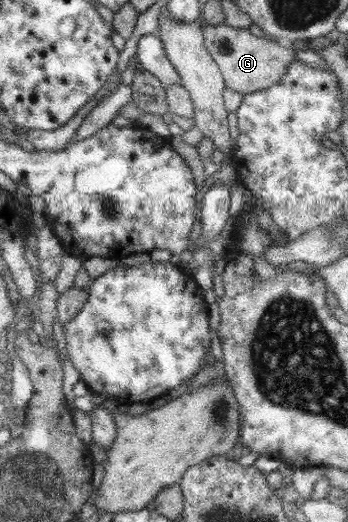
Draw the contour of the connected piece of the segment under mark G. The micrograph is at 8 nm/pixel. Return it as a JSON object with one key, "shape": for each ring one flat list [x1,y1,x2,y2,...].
{"shape":[[201,24,204,36,204,46,208,54,219,66,225,81,225,87,229,87,243,96,261,89,268,89,281,80,290,64,296,61,296,44,279,42,274,39,266,39,251,35,246,29,234,29,226,24,216,26]]}

